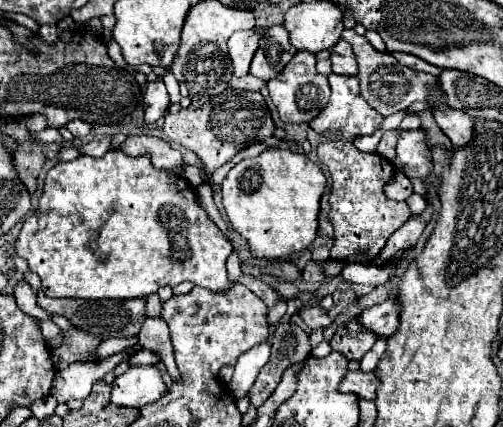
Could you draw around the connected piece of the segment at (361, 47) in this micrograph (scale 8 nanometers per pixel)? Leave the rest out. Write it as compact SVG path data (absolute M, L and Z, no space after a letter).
M344 29L342 31L342 39L348 41L354 49L356 61L358 61L358 79L360 79L360 89L362 89L362 97L380 113L380 115L392 115L398 113L402 109L408 109L414 101L430 101L430 97L434 97L432 93L438 93L438 99L444 97L444 91L440 87L438 77L428 75L428 73L418 73L410 67L404 67L396 61L394 55L390 53L382 53L376 51L366 37L356 35L352 29Z

